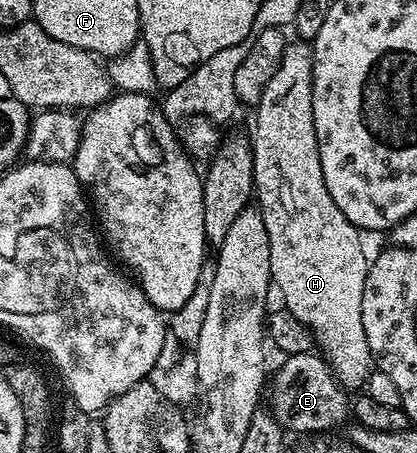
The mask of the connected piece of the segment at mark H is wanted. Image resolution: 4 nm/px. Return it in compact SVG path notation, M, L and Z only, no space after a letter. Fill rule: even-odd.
M288 43L277 74L269 78L269 86L265 86L265 94L261 94L254 109L255 132L251 136L255 175L253 192L269 234L271 282L283 295L282 307L310 328L318 351L344 389L362 389L373 371L369 342L361 322L361 298L365 294L369 256L363 253L364 237L360 229L354 228L349 218L337 210L337 202L333 202L329 186L325 186L325 174L321 174L321 154L313 122L311 61L310 43Z

